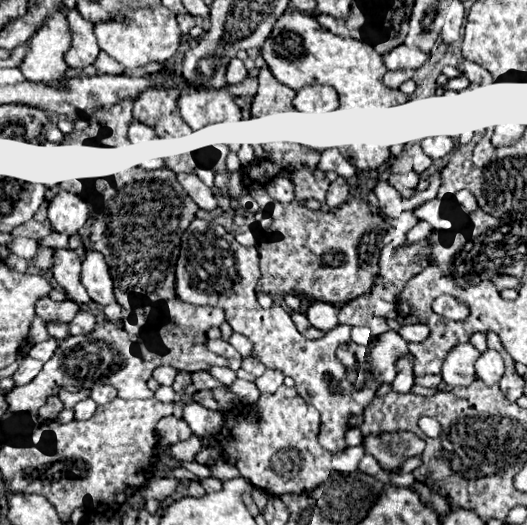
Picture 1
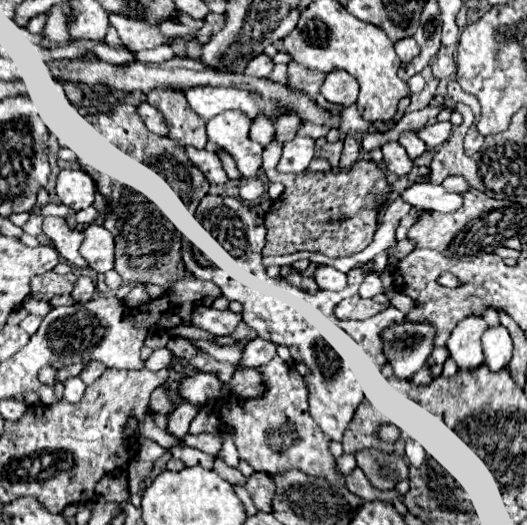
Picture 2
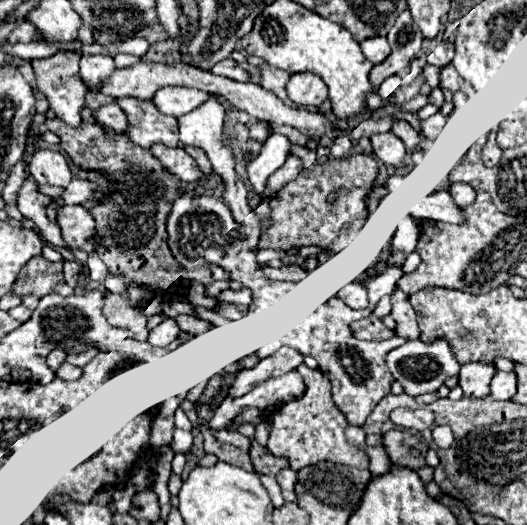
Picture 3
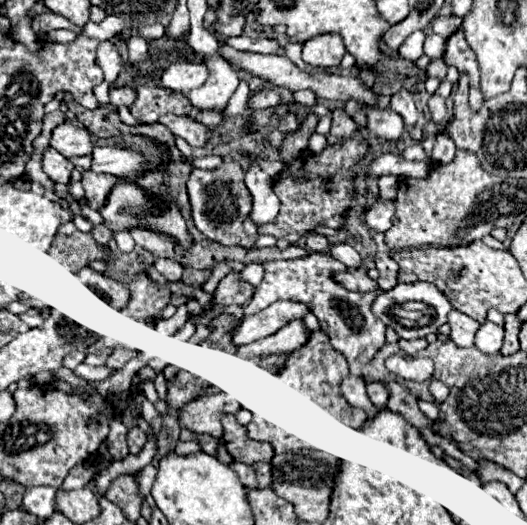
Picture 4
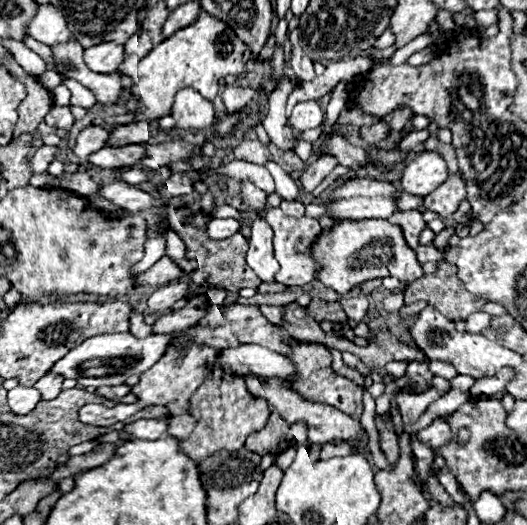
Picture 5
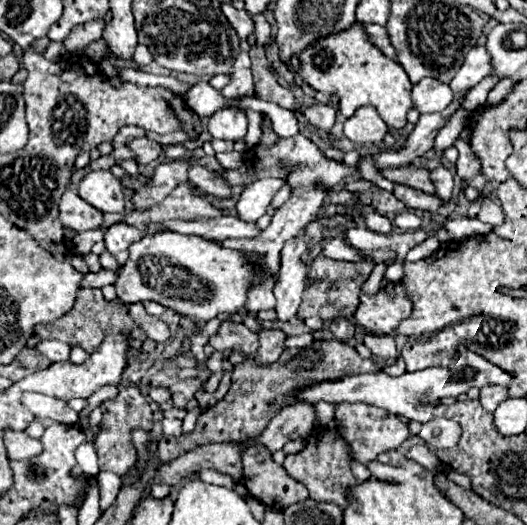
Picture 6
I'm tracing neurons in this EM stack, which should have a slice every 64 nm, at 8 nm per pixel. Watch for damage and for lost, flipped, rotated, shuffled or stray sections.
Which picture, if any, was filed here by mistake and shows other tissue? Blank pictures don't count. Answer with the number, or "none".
none

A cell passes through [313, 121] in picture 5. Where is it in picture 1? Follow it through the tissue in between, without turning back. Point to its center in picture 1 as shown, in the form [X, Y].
[199, 110]

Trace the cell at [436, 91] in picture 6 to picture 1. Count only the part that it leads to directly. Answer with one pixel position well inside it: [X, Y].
[402, 58]

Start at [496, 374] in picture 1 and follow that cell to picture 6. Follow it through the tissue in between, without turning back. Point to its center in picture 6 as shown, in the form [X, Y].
[512, 416]

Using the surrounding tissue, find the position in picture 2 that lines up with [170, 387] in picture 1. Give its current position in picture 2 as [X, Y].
[163, 357]

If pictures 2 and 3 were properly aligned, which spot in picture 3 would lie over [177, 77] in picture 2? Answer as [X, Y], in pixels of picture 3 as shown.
[150, 79]

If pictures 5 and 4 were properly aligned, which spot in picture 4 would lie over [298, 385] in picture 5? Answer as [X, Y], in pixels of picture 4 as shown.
[243, 345]

